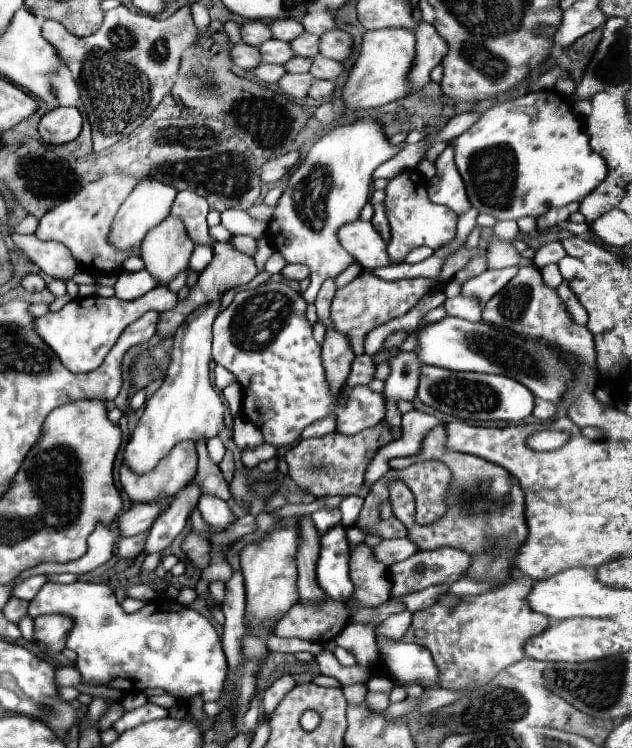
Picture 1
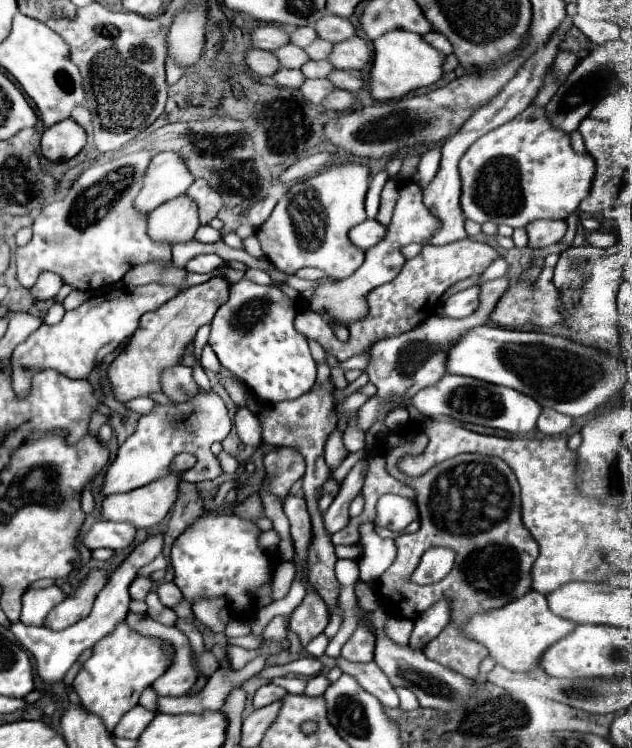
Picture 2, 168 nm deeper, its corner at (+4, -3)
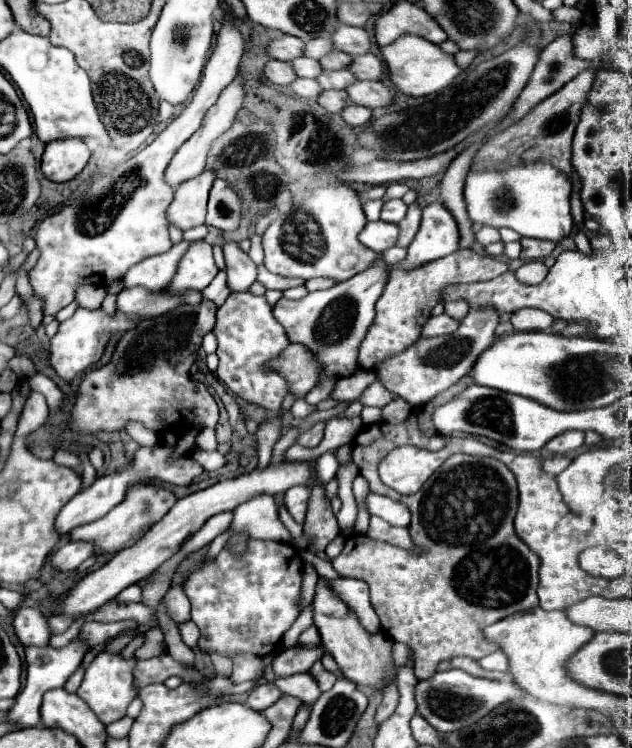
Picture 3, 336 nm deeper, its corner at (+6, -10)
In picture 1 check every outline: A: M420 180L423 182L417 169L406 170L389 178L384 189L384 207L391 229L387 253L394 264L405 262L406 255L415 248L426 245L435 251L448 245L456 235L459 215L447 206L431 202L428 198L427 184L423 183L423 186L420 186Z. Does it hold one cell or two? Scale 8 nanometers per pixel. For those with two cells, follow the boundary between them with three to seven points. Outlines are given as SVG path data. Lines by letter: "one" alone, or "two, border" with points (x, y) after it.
A: one

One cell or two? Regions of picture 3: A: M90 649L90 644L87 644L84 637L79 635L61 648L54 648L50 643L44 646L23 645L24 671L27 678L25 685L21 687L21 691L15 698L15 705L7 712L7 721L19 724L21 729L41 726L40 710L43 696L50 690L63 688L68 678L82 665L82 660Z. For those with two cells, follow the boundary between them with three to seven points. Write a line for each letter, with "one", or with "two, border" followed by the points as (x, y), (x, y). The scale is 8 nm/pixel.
A: one

